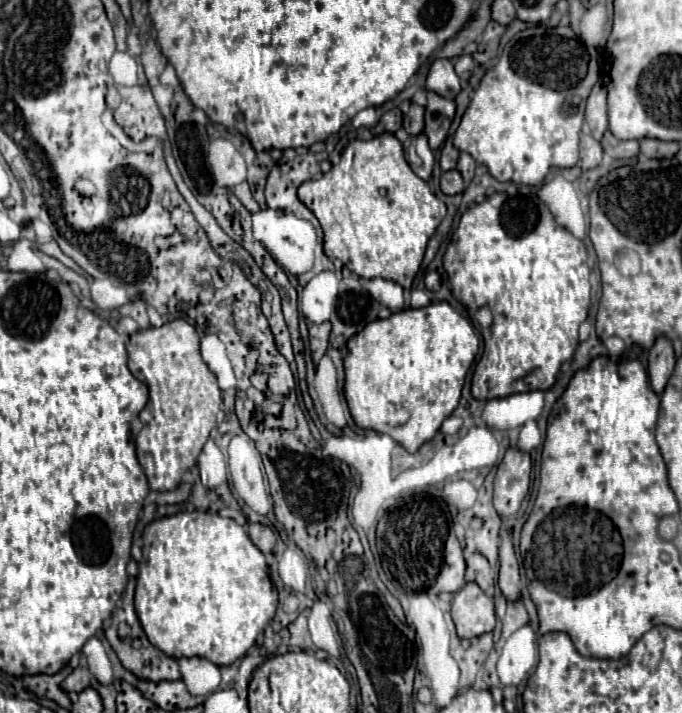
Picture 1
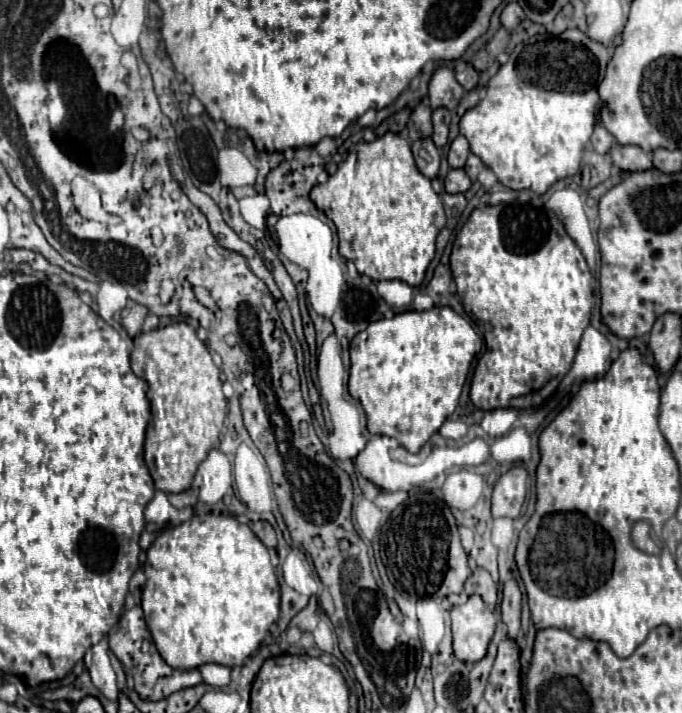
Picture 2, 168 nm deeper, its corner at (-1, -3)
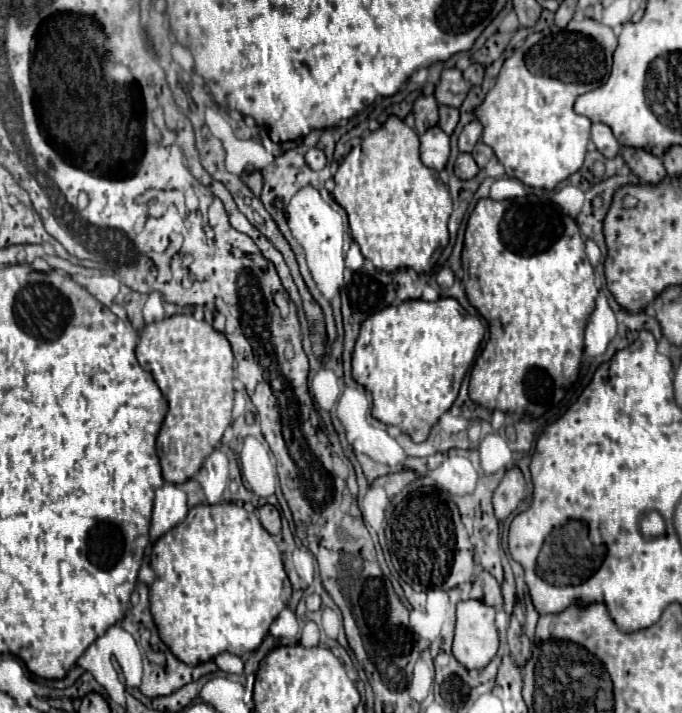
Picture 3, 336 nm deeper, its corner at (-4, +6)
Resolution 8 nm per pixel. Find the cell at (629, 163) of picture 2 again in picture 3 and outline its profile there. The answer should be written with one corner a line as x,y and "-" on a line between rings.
622,148
622,158
628,164
628,168
640,178
640,182
654,184
654,182
662,182
662,178
666,178
666,168
664,168
662,160
646,150

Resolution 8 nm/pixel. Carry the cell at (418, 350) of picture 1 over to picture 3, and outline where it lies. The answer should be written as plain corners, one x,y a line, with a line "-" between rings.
440,298
436,302
406,300
400,306
388,306
362,322
352,356
352,376
372,394
372,416
384,424
398,426
414,442
424,442
430,428
454,404
460,384
470,371
476,352
486,333
486,326
478,316
470,316
454,298

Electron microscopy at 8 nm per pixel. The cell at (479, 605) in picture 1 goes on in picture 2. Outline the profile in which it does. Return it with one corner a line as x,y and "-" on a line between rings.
471,595
463,605
451,609
453,651
465,663
485,657
487,645
495,633
495,615
479,595

